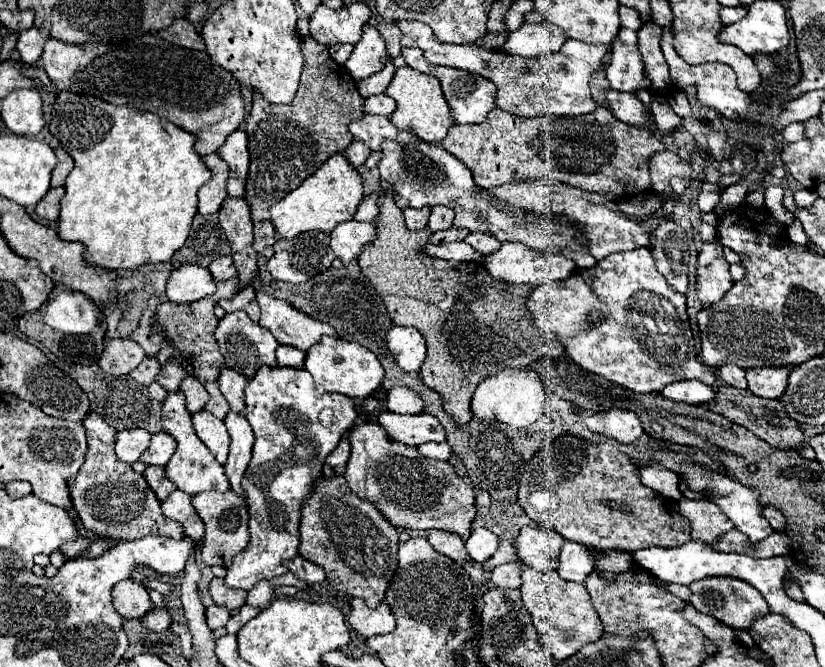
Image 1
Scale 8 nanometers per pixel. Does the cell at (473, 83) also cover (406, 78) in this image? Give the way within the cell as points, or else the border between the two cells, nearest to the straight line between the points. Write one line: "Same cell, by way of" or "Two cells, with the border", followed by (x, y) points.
Two cells, with the border (406, 66), (424, 74), (431, 74), (440, 81), (445, 99), (452, 109), (455, 125)

